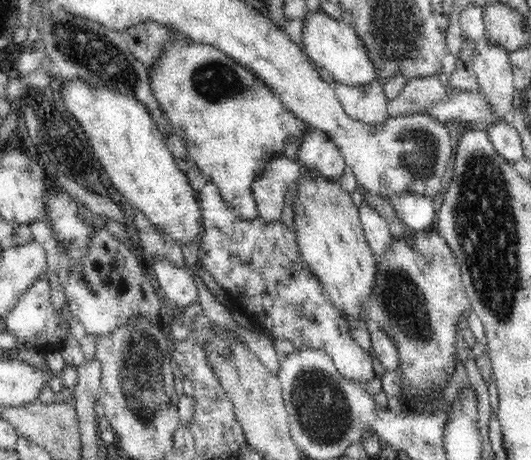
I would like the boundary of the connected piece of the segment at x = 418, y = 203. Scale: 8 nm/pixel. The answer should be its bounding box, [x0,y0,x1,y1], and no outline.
[388,191,435,232]

